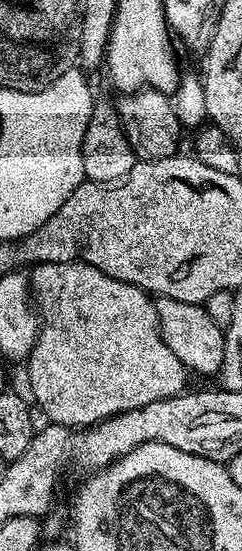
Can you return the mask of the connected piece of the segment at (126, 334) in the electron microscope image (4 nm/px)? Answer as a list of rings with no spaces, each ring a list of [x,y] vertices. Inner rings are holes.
[[[70,261],[69,263],[44,263],[44,265],[36,265],[30,270],[29,280],[31,282],[31,291],[33,294],[34,304],[37,306],[37,312],[41,318],[41,324],[39,327],[39,338],[37,343],[33,347],[30,357],[27,358],[25,362],[25,376],[29,382],[29,393],[35,396],[34,404],[37,406],[39,404],[39,409],[41,412],[47,416],[46,420],[52,425],[70,425],[72,427],[90,427],[99,424],[100,421],[106,419],[106,417],[112,417],[118,413],[124,413],[130,409],[140,409],[145,407],[149,403],[157,403],[158,401],[164,401],[170,397],[177,397],[180,393],[184,392],[188,388],[187,377],[189,377],[189,370],[181,363],[181,359],[177,359],[177,355],[173,355],[173,351],[169,351],[169,347],[165,343],[165,339],[161,335],[159,330],[159,320],[157,319],[157,311],[155,310],[155,301],[152,300],[148,294],[144,293],[142,289],[138,289],[136,285],[130,285],[124,281],[115,281],[109,275],[105,275],[101,271],[97,271],[97,267],[89,267],[84,261]]]

